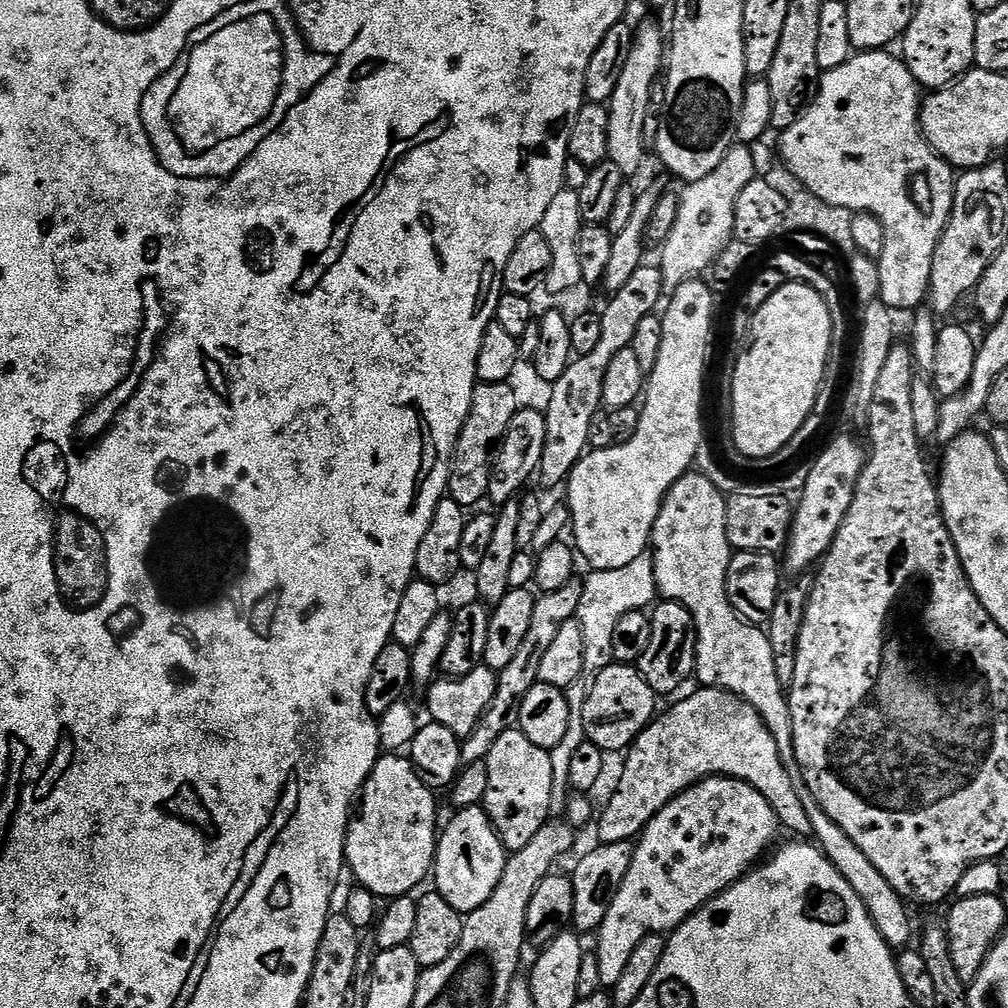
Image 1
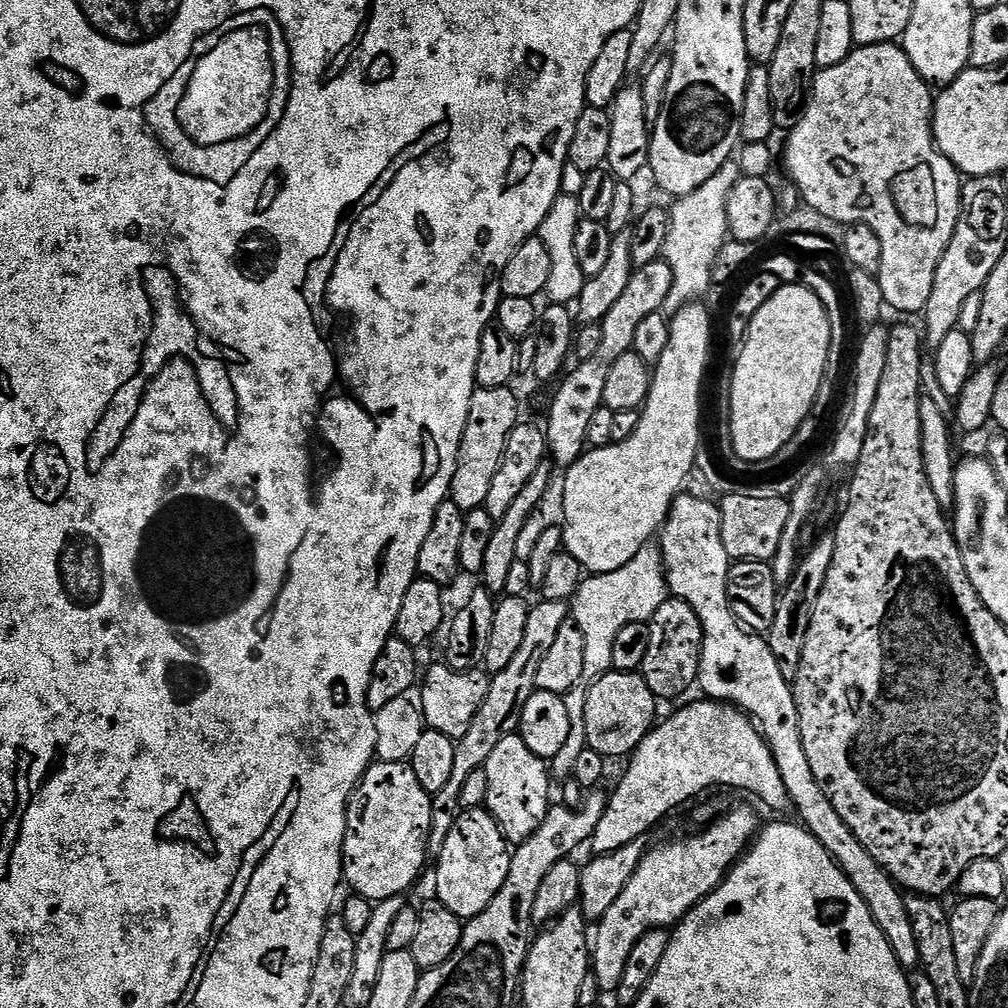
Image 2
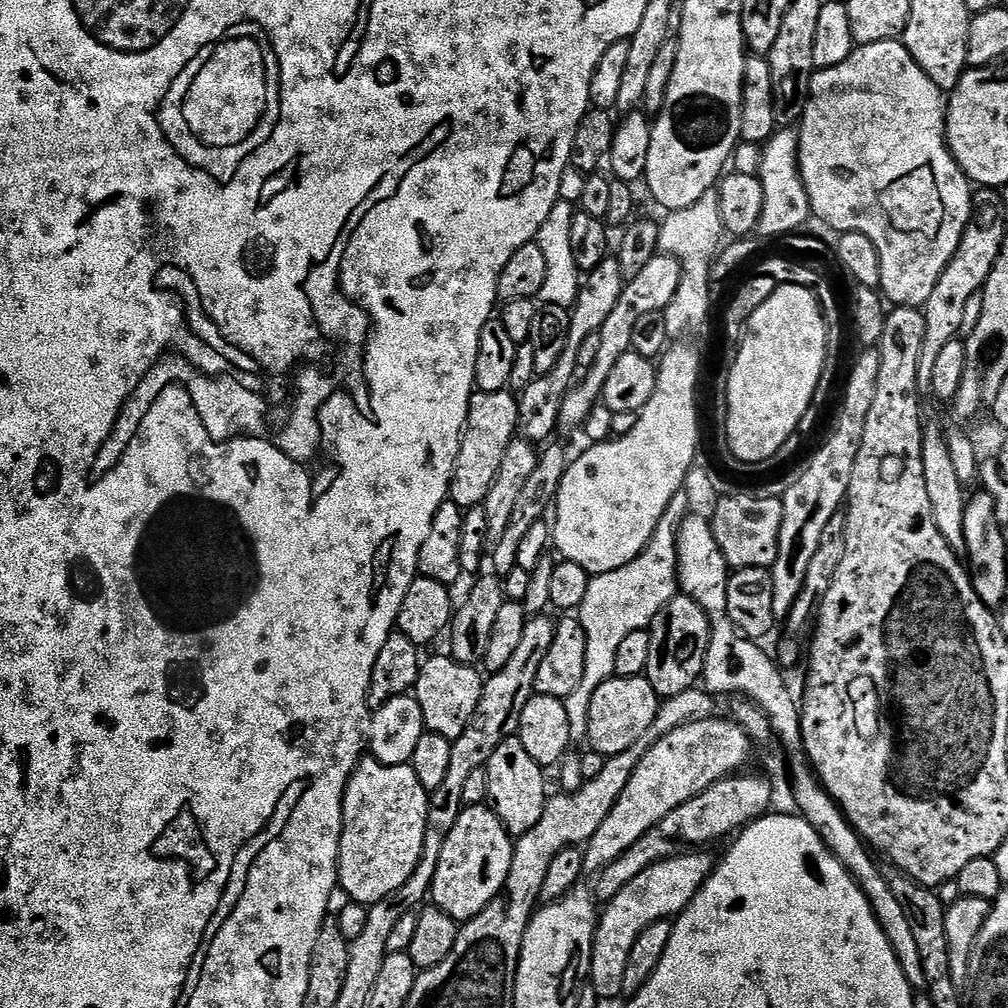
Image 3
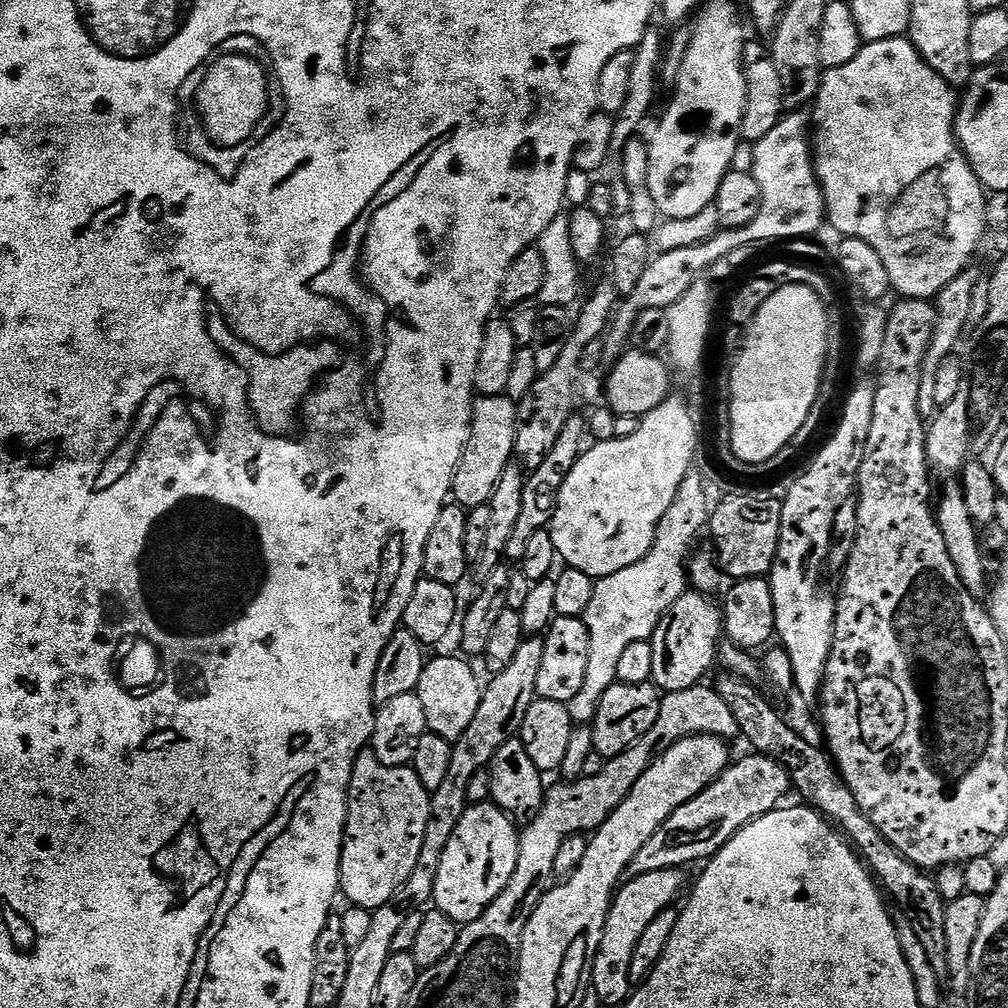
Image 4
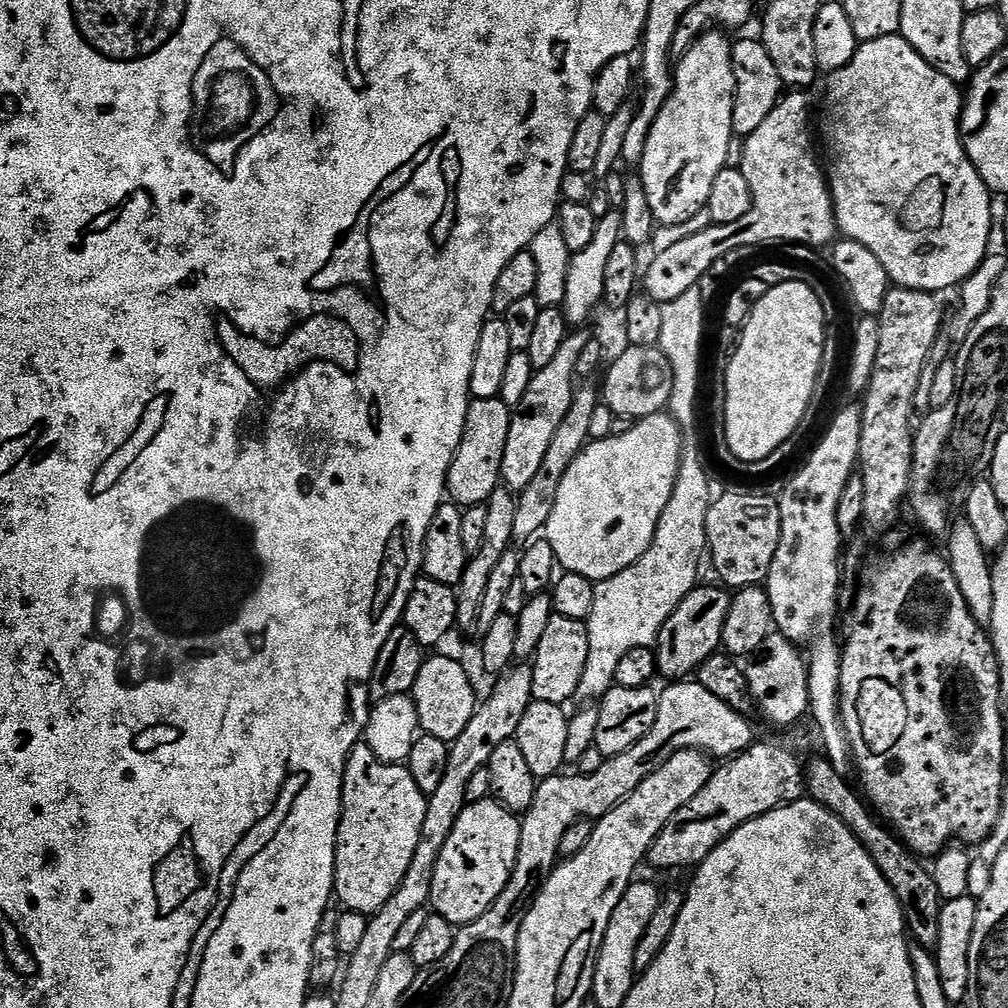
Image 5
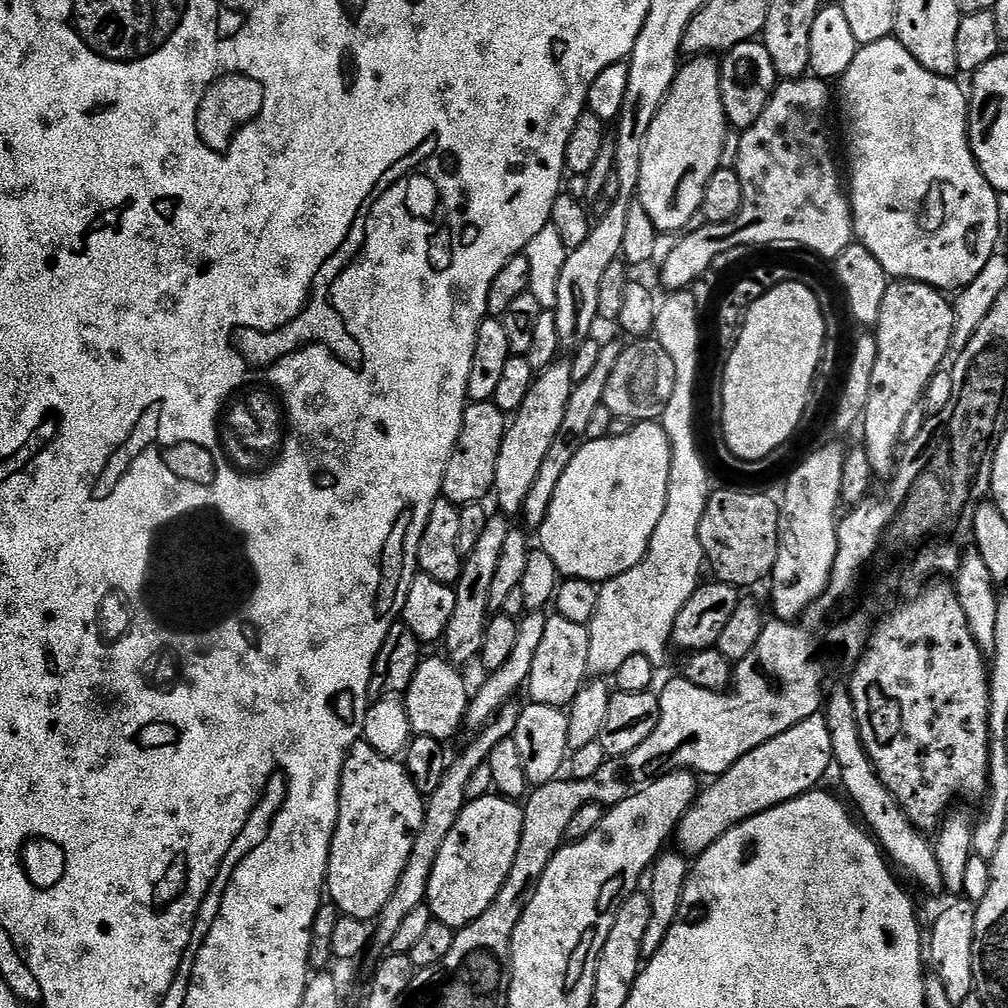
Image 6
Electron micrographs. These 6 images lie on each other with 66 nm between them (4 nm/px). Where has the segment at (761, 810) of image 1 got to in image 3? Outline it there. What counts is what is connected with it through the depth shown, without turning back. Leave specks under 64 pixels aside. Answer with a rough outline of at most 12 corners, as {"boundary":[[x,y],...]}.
{"boundary":[[704,850],[651,864],[599,913],[590,982],[624,992],[638,934],[707,882]]}

